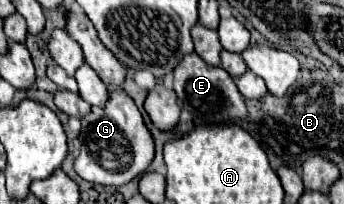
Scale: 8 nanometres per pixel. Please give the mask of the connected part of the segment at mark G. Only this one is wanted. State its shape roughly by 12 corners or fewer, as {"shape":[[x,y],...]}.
{"shape":[[122,87],[80,119],[76,173],[124,185],[154,141]]}

